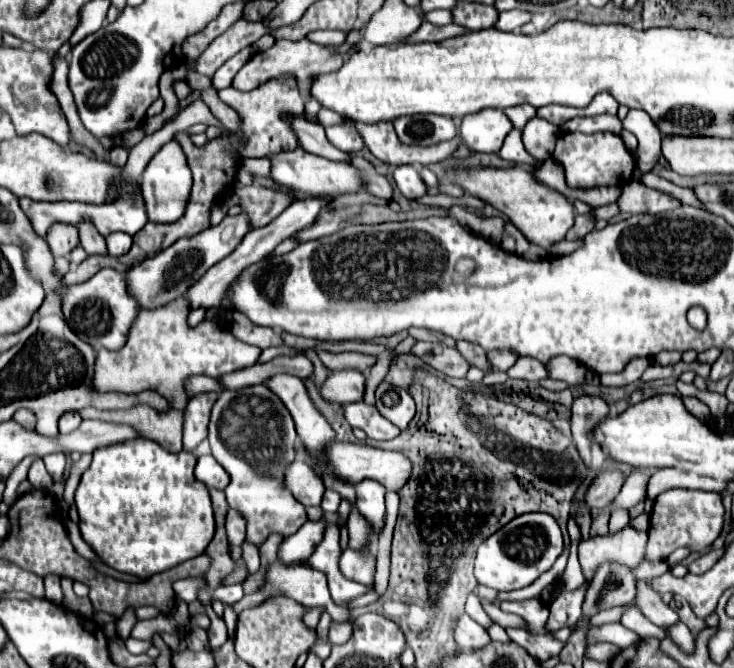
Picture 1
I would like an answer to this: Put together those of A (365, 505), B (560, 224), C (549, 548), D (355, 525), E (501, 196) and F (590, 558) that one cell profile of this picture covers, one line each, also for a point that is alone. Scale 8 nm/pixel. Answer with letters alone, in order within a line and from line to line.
A
B E
C
D
F

